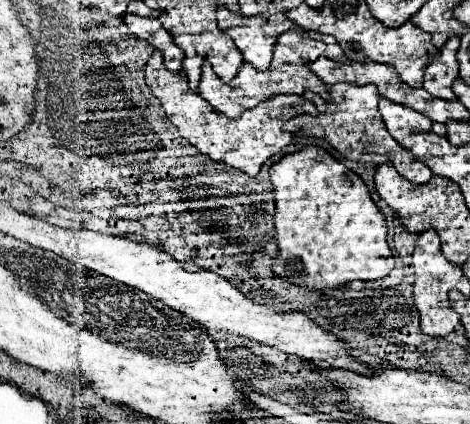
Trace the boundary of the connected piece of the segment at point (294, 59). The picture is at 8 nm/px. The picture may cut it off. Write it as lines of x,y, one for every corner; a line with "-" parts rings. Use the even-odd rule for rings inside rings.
300,27
282,33
282,37
278,37
278,47
274,47
274,61
272,67
266,73
258,73
256,69
252,69
252,65
242,63
242,69
238,71
238,77
234,77
234,81
230,81
228,85
216,77
216,73
208,67
208,63
204,63
204,73
202,73
202,81
200,81
200,95
218,111
224,113
230,119
240,117
244,111
256,107
262,101
268,101
276,95
302,95
304,91
314,91
322,97
328,97
328,85
324,85
310,69
308,63
316,61
318,57
328,57
332,61
338,63
348,63
342,47
334,41
334,37
330,35
322,35
322,33
314,33
314,31
304,31

